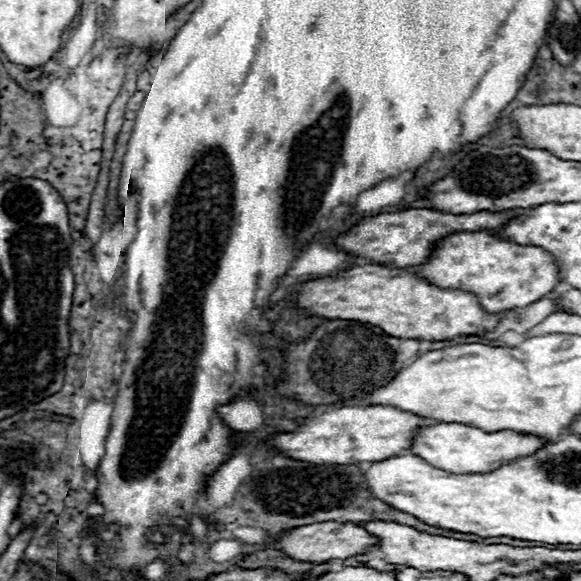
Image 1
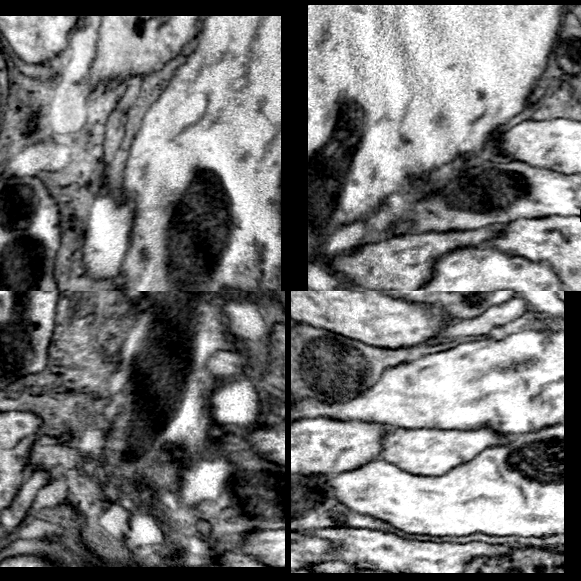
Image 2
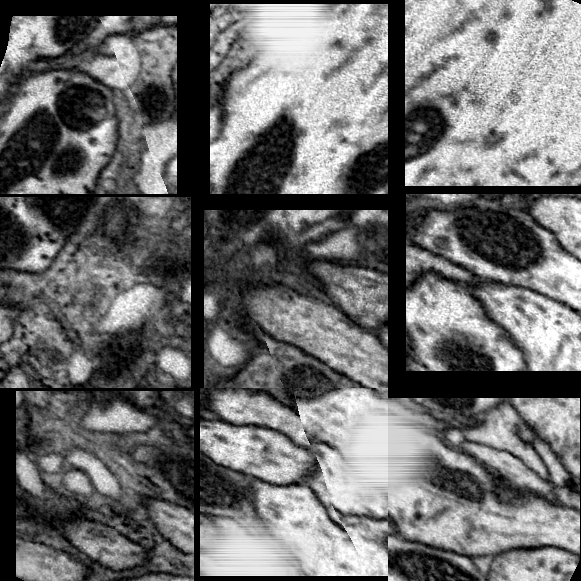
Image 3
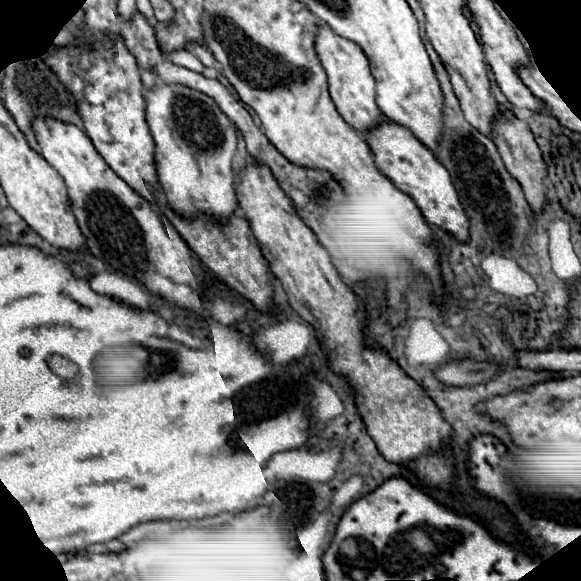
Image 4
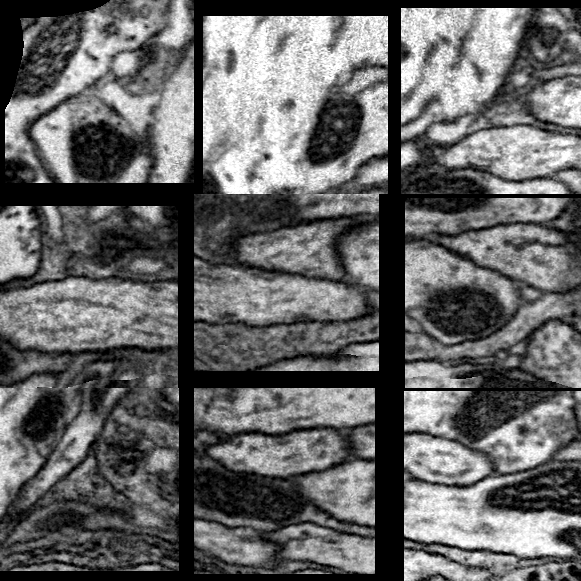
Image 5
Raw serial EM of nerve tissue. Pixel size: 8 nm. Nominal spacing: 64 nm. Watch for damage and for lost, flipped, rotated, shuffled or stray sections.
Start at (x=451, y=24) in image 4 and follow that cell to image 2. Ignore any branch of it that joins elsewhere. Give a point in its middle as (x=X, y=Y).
(x=439, y=565)

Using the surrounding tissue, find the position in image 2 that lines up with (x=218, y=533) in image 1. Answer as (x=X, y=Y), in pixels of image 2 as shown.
(x=203, y=535)

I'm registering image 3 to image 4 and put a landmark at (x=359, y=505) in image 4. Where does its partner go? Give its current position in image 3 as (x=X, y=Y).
(x=106, y=152)

